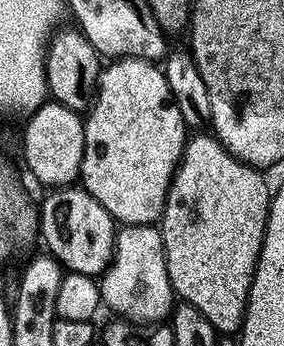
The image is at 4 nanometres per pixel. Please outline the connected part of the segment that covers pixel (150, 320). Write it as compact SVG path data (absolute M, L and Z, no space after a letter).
M153 224L122 225L113 244L113 258L105 273L100 275L99 285L104 309L118 314L121 317L118 319L138 328L164 323L172 315L175 295L167 276L167 260L160 229Z

